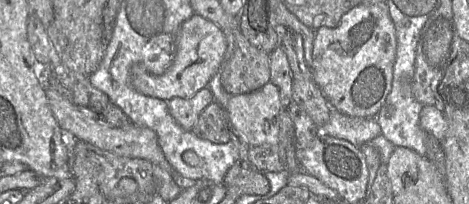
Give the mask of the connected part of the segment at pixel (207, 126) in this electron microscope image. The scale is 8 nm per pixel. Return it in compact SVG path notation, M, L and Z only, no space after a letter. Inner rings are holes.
M215 100L201 112L191 131L217 144L228 143L231 139L224 120L224 109Z

